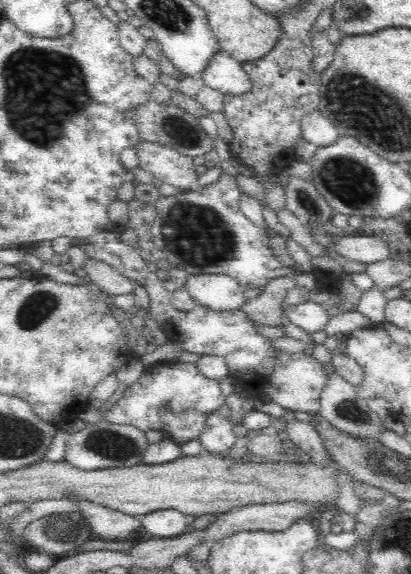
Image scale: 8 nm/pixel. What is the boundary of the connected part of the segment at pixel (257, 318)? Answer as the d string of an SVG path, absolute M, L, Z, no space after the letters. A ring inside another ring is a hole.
M293 274L278 277L270 281L260 295L240 304L240 310L245 312L254 323L282 326L284 324L282 302L284 302L288 290L294 288L295 285Z

